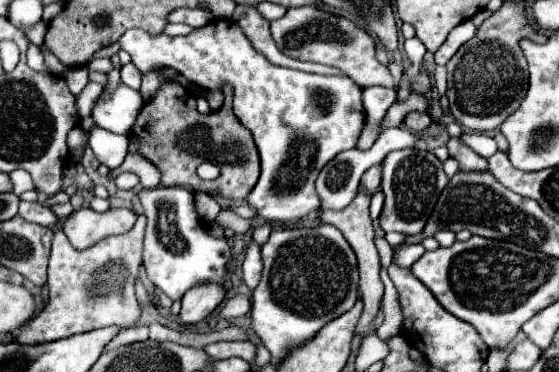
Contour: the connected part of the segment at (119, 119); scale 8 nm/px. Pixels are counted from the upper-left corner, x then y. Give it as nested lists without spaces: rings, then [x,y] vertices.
[[[120,83],[108,97],[98,97],[92,107],[92,119],[98,127],[128,135],[136,115],[142,107],[140,91],[134,91]]]

